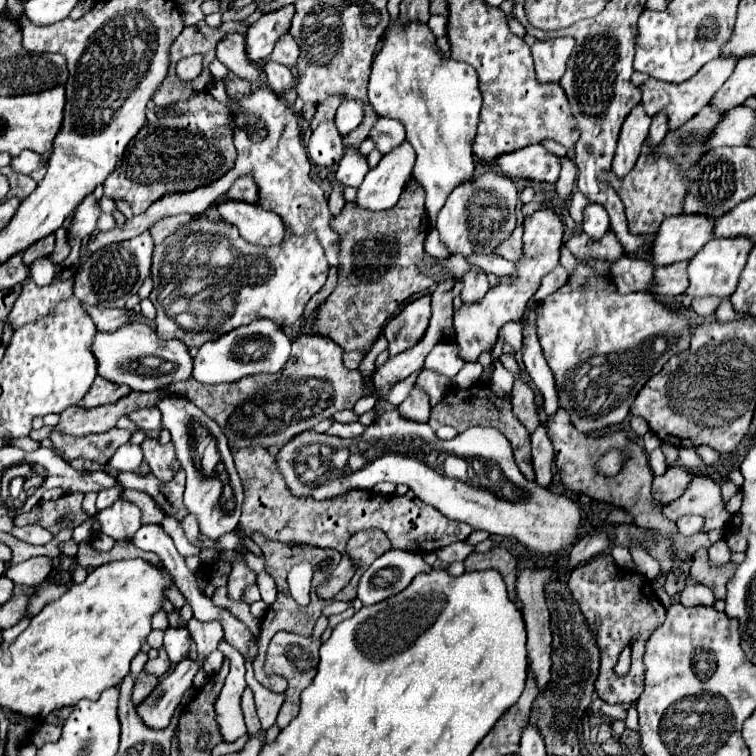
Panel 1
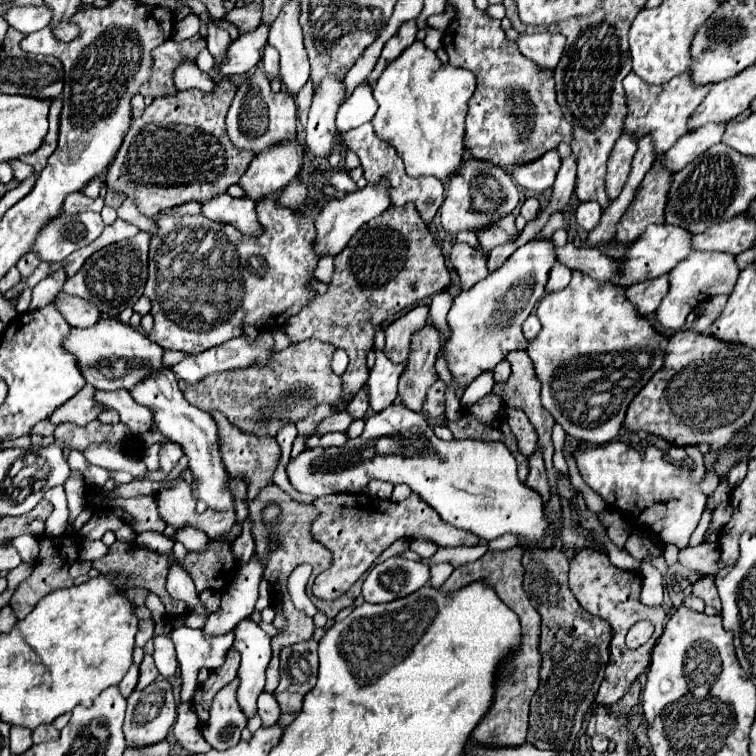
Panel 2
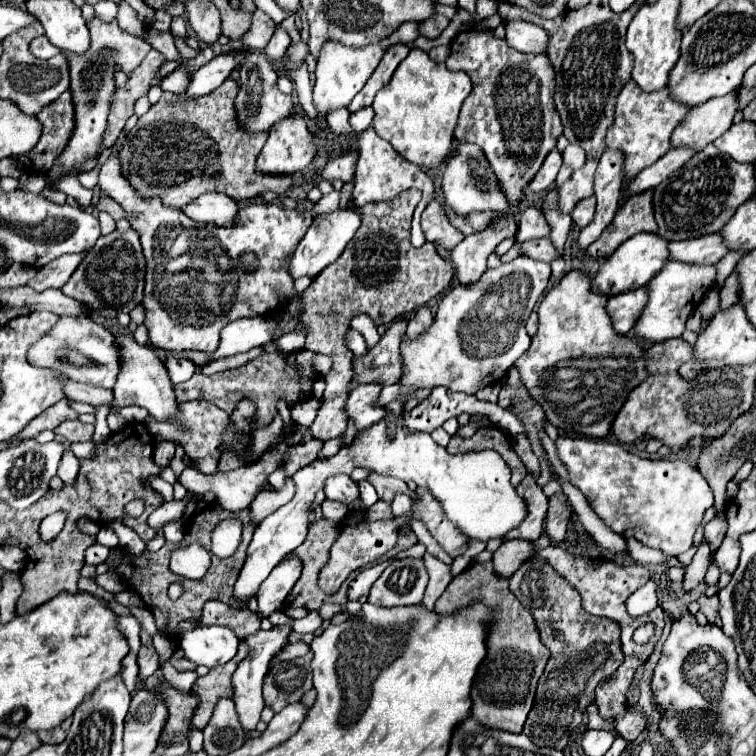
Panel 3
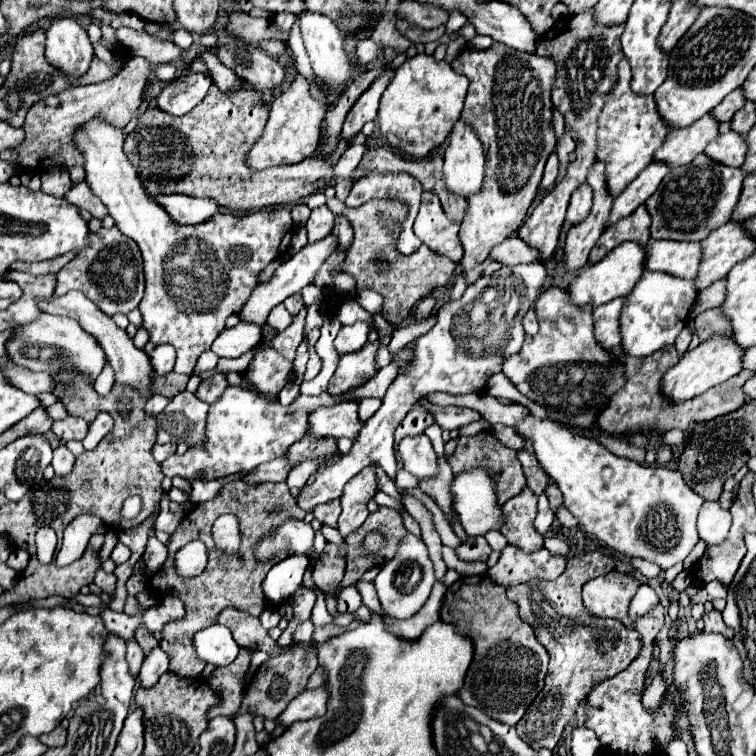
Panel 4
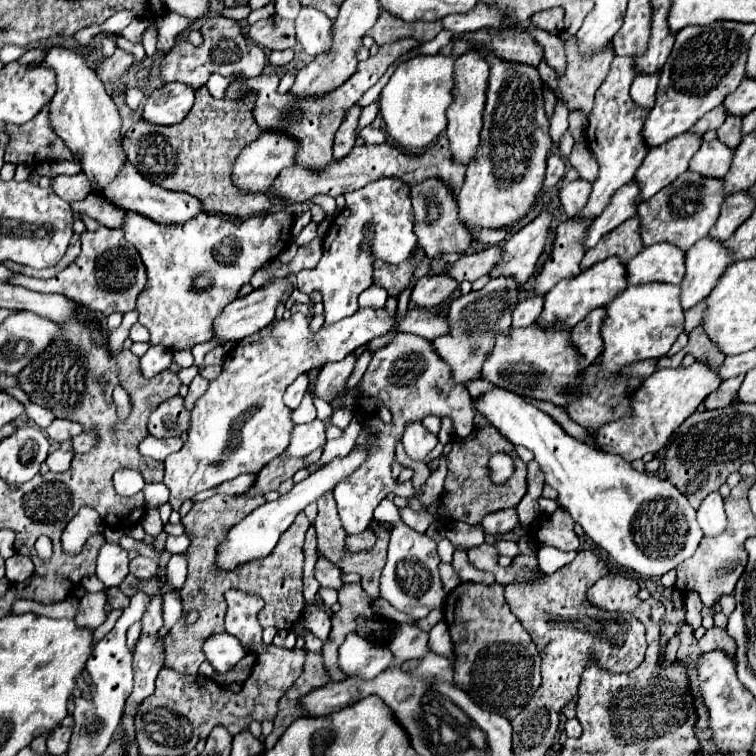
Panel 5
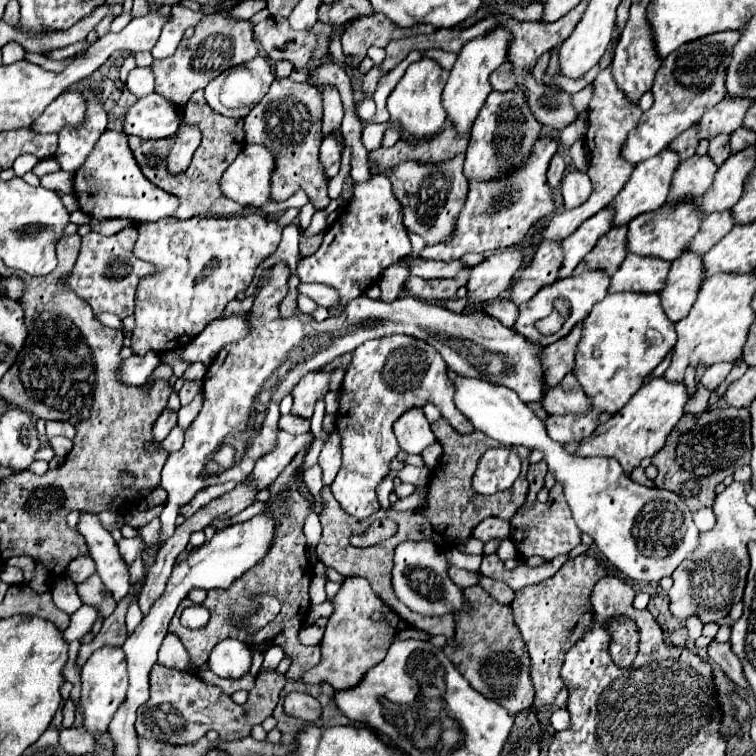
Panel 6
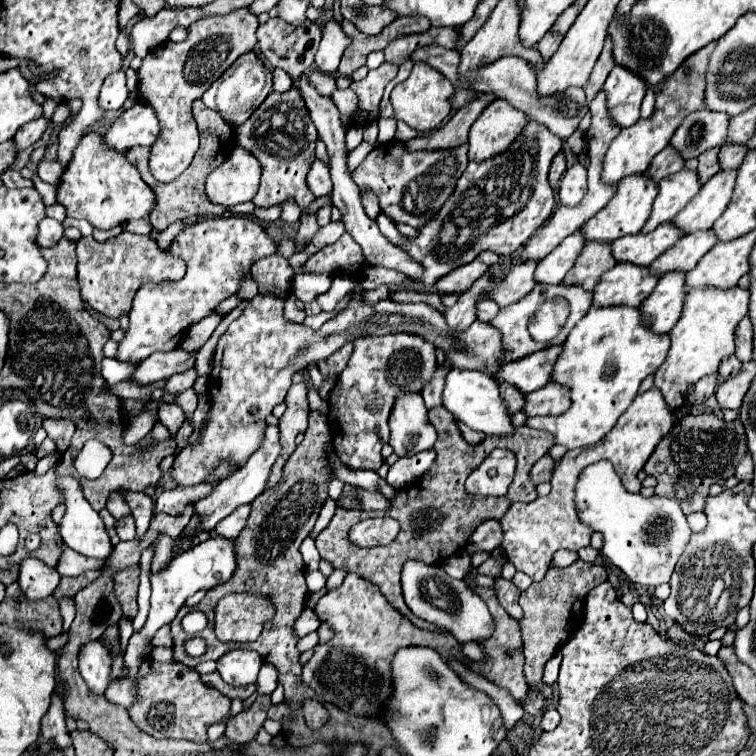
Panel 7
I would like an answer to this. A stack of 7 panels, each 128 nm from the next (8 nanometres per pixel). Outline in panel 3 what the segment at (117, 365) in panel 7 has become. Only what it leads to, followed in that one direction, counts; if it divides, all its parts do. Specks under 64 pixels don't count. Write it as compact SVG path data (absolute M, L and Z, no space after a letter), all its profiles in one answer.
M168 358L164 364L168 368L168 374L172 376L172 384L186 382L196 372L196 364L186 358Z

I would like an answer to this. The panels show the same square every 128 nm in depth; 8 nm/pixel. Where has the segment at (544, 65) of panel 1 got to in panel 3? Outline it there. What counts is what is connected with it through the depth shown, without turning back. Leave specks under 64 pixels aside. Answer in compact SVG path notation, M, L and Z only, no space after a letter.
M506 22L506 40L512 48L524 54L546 54L550 36L544 28L530 22Z

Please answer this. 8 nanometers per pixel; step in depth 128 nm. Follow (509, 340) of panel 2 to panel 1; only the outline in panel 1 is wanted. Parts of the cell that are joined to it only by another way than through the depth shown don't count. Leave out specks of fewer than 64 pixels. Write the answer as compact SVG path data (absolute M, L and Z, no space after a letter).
M550 198L542 200L540 210L536 210L530 216L524 216L524 252L526 258L518 262L518 270L506 278L500 280L498 288L490 288L490 292L484 296L484 300L478 300L476 304L464 304L458 312L454 312L454 330L456 330L456 342L460 346L460 356L466 362L474 362L478 354L494 346L498 338L498 330L508 322L508 320L522 320L526 314L526 306L534 292L538 290L542 278L550 274L558 264L560 264L560 244L562 244L562 234L564 234L564 224L554 210Z

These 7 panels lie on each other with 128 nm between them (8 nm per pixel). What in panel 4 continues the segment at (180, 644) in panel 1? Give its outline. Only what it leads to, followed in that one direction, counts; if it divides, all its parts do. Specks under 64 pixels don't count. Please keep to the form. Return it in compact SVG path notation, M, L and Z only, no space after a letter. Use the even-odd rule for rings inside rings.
M292 554L280 564L274 564L262 584L266 598L272 604L284 604L296 592L296 588L302 586L308 564L310 560L306 554ZM214 624L194 634L194 650L204 662L210 662L214 666L228 666L236 660L240 648L234 642L230 630Z

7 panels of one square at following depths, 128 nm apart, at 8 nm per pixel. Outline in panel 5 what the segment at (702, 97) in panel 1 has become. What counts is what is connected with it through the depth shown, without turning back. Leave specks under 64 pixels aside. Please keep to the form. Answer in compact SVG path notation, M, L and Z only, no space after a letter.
M616 56L612 60L612 68L610 74L606 76L604 84L598 88L596 92L596 104L592 110L592 116L588 118L588 130L586 130L586 140L590 144L590 150L594 152L598 166L600 166L600 174L594 182L594 190L590 194L590 200L584 208L584 214L580 214L578 218L596 218L600 216L600 212L610 204L614 192L632 182L636 170L640 168L642 160L648 154L648 144L642 136L642 128L644 122L650 114L648 108L640 108L638 104L634 104L634 100L630 98L630 84L634 80L634 60L632 56Z

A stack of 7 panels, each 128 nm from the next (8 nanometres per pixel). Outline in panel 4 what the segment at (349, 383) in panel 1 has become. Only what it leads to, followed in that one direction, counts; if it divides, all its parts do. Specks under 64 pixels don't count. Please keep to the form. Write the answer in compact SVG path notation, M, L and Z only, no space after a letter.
M216 374L212 378L206 378L200 382L198 390L196 390L196 396L208 404L214 404L222 398L224 390L228 388L228 380L224 374Z

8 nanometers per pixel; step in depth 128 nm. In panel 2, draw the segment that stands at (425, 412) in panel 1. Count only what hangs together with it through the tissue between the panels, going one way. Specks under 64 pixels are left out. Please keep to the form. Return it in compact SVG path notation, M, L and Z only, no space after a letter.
M426 324L412 340L412 352L408 356L408 366L404 378L400 378L400 400L408 410L422 412L428 388L438 380L434 370L436 354L440 348L438 330Z

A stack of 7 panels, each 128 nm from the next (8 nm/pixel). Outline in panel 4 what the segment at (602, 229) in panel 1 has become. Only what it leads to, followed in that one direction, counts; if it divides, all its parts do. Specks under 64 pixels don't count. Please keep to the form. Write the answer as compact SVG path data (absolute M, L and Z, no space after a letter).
M584 184L584 188L578 188L572 194L568 214L566 214L568 224L584 222L588 218L588 214L590 214L590 208L592 208L592 188L588 188L588 184Z

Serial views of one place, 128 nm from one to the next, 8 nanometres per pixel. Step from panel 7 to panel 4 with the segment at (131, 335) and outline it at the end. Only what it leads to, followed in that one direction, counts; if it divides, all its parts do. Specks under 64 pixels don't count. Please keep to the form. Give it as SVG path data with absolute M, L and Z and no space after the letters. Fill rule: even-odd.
M74 16L52 18L46 32L46 58L66 74L84 74L94 58L90 38ZM90 120L80 132L76 132L76 144L82 150L84 158L86 158L86 182L90 186L90 190L106 204L110 216L116 220L116 226L128 234L128 238L136 240L136 244L140 246L142 258L144 258L144 276L146 276L146 292L144 298L140 302L140 312L144 318L144 328L150 334L150 340L160 346L160 344L172 344L176 348L176 368L174 372L178 374L192 374L194 364L198 360L198 356L206 350L210 350L212 342L216 340L216 336L224 330L226 320L230 314L240 312L242 306L246 304L248 296L254 292L254 288L260 284L258 276L260 272L274 262L282 252L288 250L290 240L292 240L292 218L290 218L290 210L288 208L272 208L272 210L260 210L260 212L250 212L250 214L216 214L212 220L192 226L192 228L182 228L178 222L174 222L170 218L170 214L152 198L148 196L148 192L144 190L144 186L140 184L136 170L132 168L132 164L128 164L128 158L122 152L122 144L124 144L124 136L122 130L102 122L102 120ZM196 236L200 240L204 240L210 248L214 248L214 256L216 256L216 270L218 274L212 276L210 282L210 290L186 290L186 292L170 292L166 288L166 266L164 260L172 254L172 246Z

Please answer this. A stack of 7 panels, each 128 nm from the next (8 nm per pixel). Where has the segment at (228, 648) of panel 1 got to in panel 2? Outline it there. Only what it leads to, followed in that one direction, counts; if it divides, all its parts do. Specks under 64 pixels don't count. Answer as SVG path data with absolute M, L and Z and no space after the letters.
M240 678L226 684L212 702L210 708L210 720L204 724L204 738L214 750L226 750L240 742L240 732L246 726L246 716L240 710L240 704L236 700Z

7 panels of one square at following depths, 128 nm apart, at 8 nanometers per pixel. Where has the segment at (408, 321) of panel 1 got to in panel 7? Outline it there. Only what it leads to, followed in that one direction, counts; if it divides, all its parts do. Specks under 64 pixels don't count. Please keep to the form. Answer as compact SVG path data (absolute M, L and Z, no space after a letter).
M304 382L294 384L288 394L286 394L286 412L280 418L280 436L282 436L282 448L284 452L280 454L280 460L276 460L274 468L272 468L272 476L268 480L268 488L272 488L282 474L282 466L288 460L288 456L294 452L296 448L296 434L304 432L308 426L308 388Z

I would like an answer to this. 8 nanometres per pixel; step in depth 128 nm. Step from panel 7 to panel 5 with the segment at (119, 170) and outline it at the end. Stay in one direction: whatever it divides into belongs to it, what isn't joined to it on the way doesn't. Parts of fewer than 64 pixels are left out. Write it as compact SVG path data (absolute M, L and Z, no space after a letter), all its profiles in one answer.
M128 164L128 168L124 168L124 172L120 172L120 176L104 190L100 192L106 196L108 202L114 202L116 206L128 208L132 212L140 212L160 224L184 224L192 218L196 218L198 214L204 212L202 202L196 196L190 196L186 192L172 192L172 190L164 190L160 186L154 186L152 182L144 180L134 168L132 164Z

